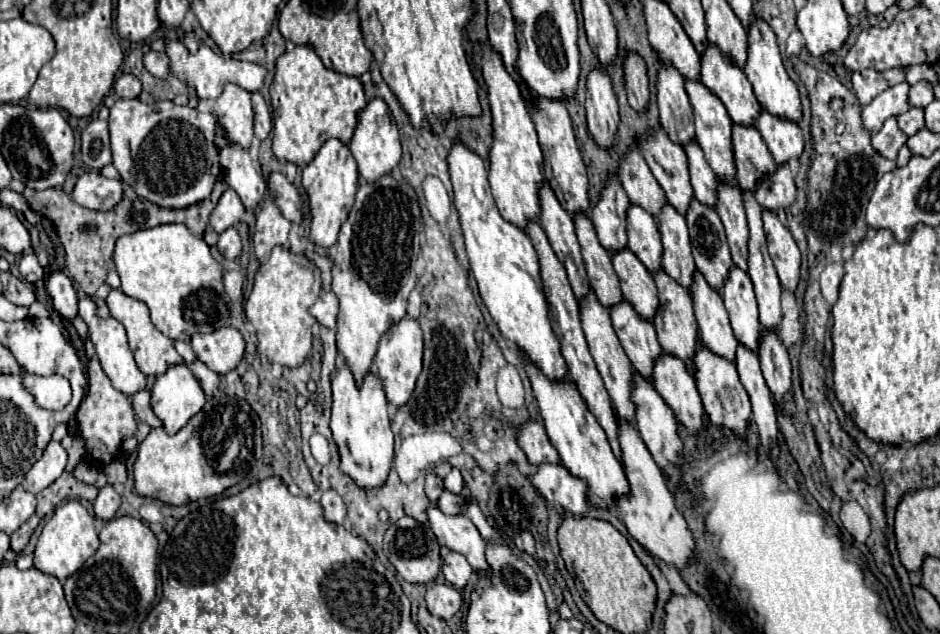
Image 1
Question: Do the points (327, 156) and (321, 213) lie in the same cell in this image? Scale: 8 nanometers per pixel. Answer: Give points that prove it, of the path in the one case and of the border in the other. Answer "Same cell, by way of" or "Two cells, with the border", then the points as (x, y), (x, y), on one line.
Same cell, by way of (323, 175), (335, 201)

